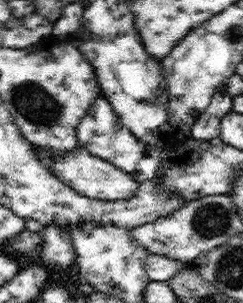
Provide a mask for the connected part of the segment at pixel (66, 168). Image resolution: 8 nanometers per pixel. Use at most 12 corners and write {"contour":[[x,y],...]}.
{"contour":[[78,147],[34,148],[46,168],[78,194],[128,199],[140,184]]}

